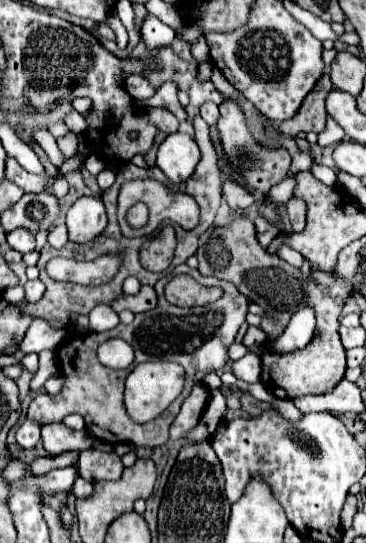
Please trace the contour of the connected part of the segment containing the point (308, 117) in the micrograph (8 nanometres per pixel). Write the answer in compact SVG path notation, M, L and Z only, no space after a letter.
M328 72L322 74L322 78L316 82L316 86L310 90L310 94L304 98L300 106L300 114L288 122L280 122L280 130L286 134L296 136L298 132L316 132L320 134L326 128L326 110L324 110L324 98L328 90L332 88Z

